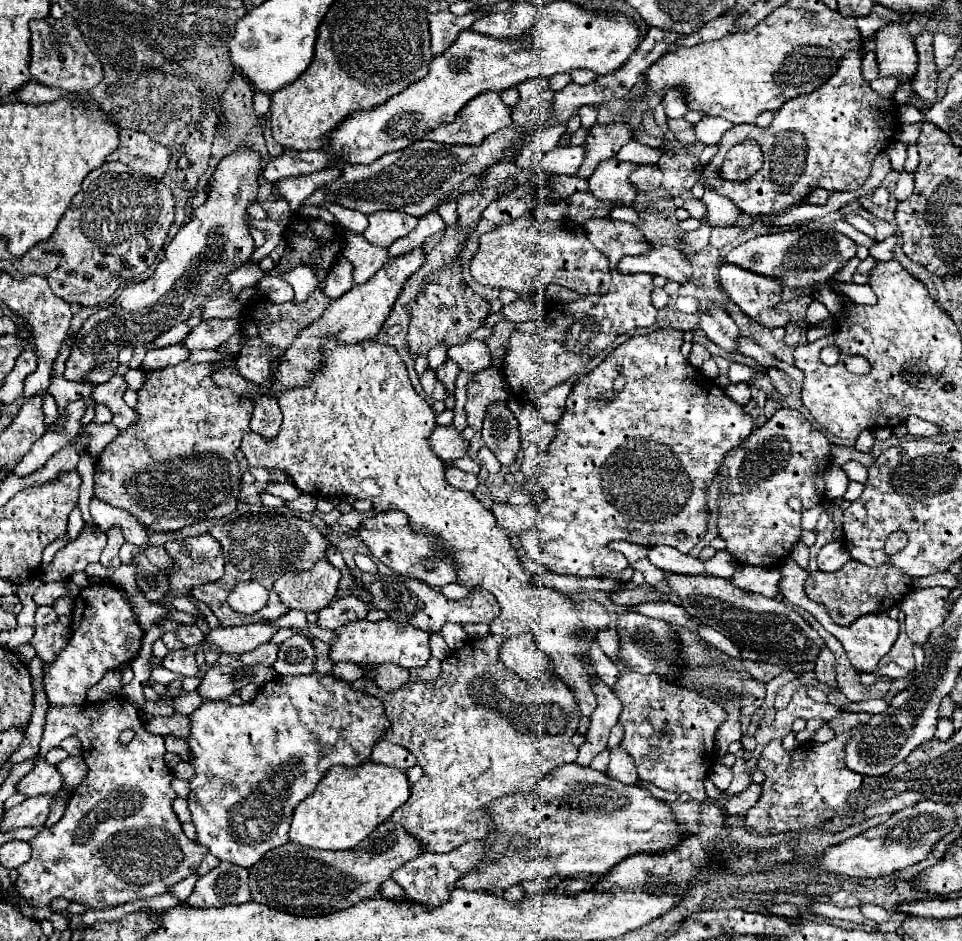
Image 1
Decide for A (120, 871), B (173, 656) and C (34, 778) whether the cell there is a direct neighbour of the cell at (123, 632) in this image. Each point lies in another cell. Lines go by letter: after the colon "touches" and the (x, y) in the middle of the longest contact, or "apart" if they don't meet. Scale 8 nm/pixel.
A: touches (67, 706)
B: apart
C: apart

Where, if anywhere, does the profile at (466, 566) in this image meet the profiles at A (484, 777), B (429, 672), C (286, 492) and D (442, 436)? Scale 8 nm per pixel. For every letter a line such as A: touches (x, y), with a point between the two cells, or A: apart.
A: touches (574, 695)
B: apart
C: touches (295, 485)
D: touches (432, 449)

